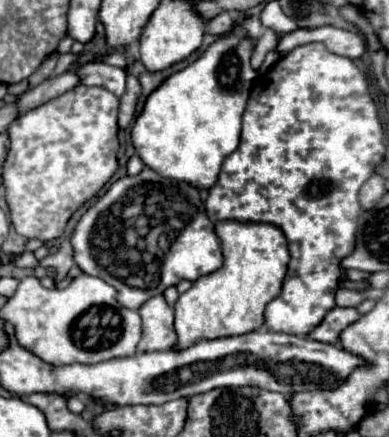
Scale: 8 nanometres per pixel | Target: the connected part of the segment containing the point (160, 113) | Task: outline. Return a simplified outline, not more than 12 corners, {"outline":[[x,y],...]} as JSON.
{"outline":[[261,22],[163,80],[135,118],[145,166],[211,188],[239,146]]}

